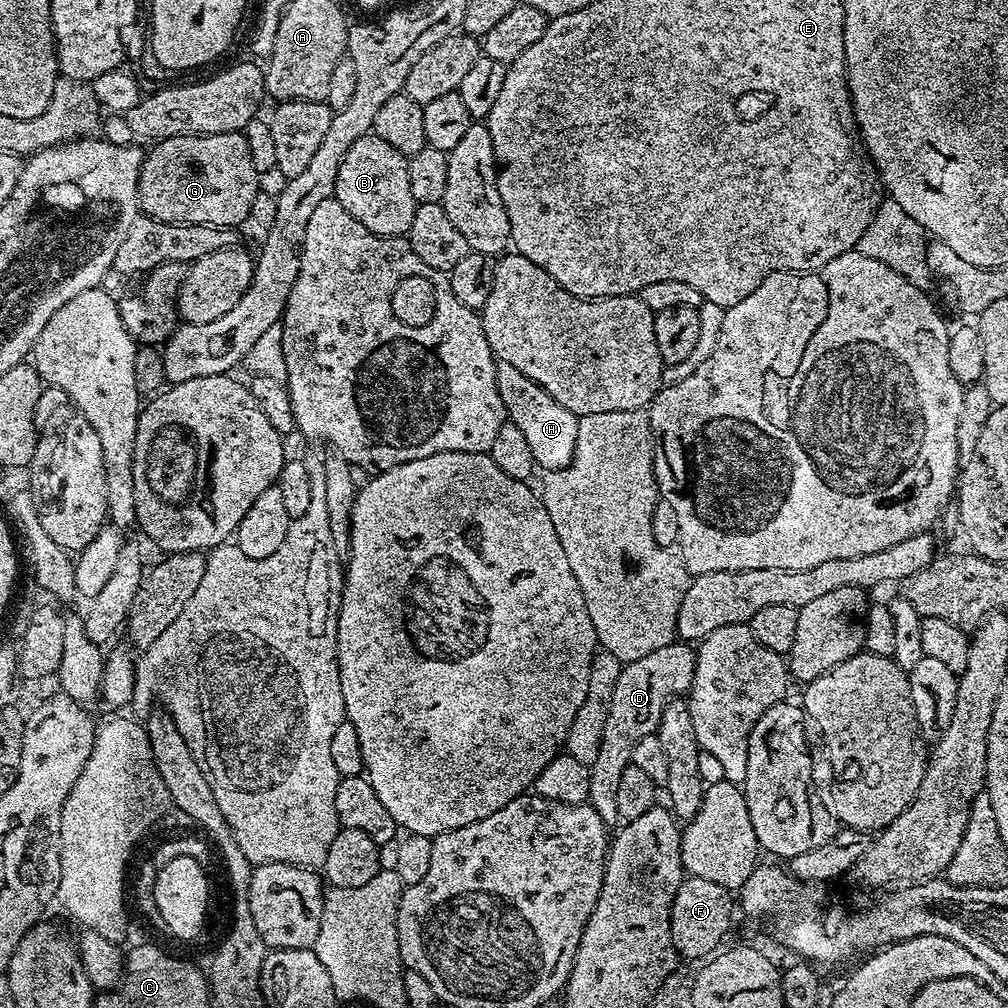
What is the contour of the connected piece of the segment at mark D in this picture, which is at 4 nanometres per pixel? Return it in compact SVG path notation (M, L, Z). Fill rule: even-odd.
M673 642L646 654L646 658L638 658L634 662L623 665L618 674L618 682L614 682L614 694L610 698L610 710L606 713L606 726L602 726L602 746L598 746L598 758L589 767L590 790L587 803L598 810L605 824L612 826L618 820L618 778L622 778L622 770L632 763L634 742L653 735L662 716L662 710L669 700L680 698L687 693L692 684L694 666L696 665L696 649L688 642Z

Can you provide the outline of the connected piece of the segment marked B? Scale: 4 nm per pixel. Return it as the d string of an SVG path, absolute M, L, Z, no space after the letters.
M375 134L360 136L342 158L334 199L342 202L346 214L358 218L366 230L379 236L404 236L410 230L410 222L414 222L417 206L414 194L410 194L408 157Z

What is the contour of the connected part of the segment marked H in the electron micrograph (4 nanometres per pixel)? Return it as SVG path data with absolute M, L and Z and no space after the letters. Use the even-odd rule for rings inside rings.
M496 361L496 381L498 392L502 394L502 404L508 415L507 423L518 426L534 454L537 469L545 473L557 472L574 458L574 442L578 440L578 418L562 402L554 402L538 382L526 378L522 370L510 366L510 362Z

